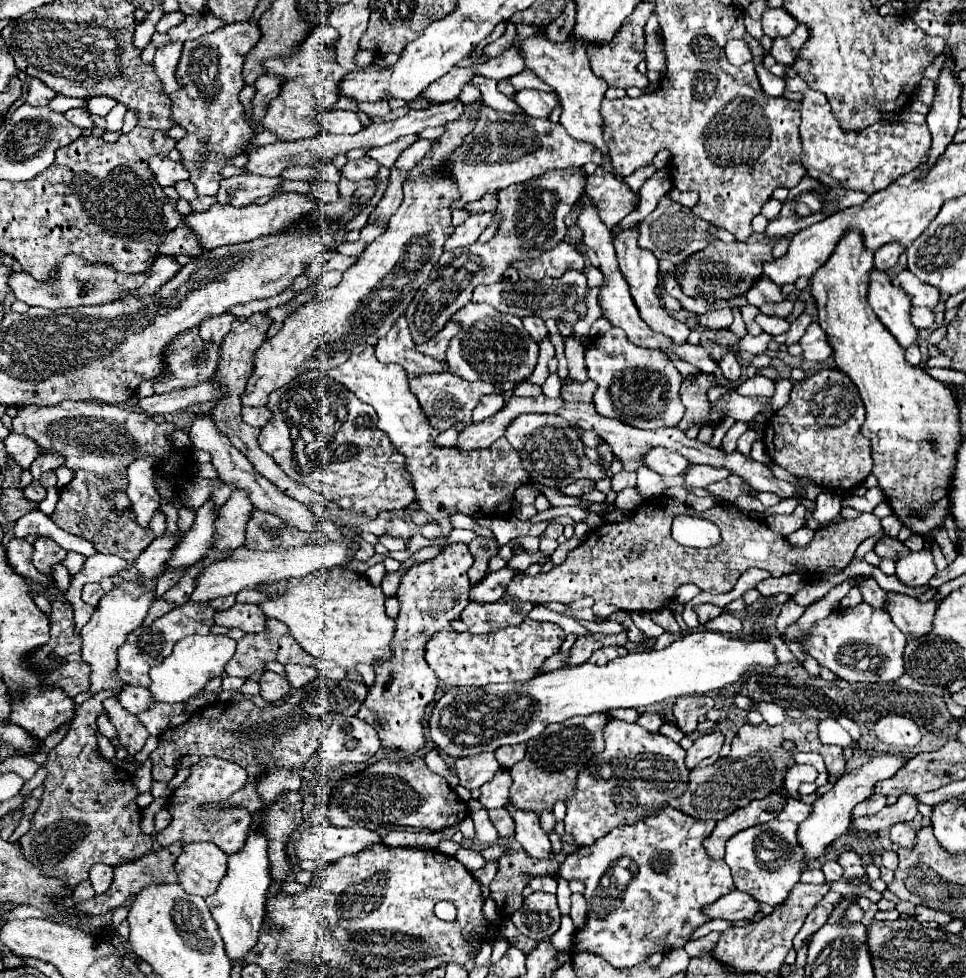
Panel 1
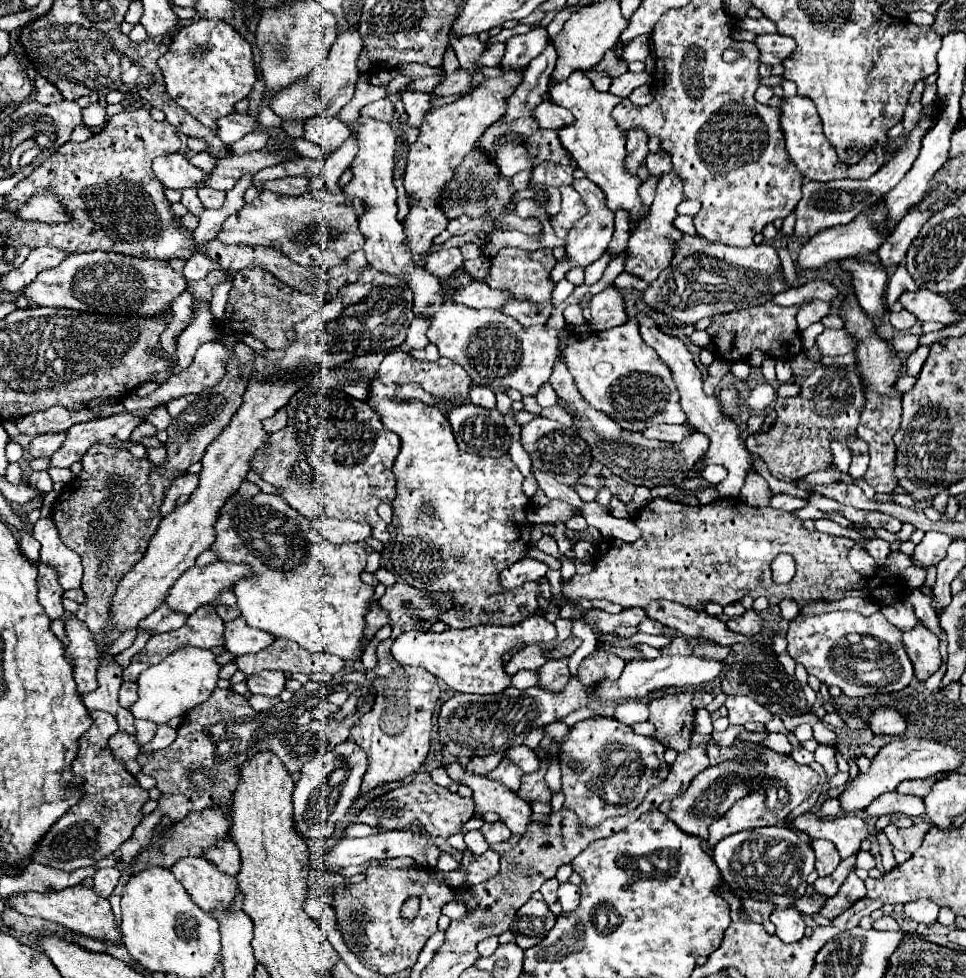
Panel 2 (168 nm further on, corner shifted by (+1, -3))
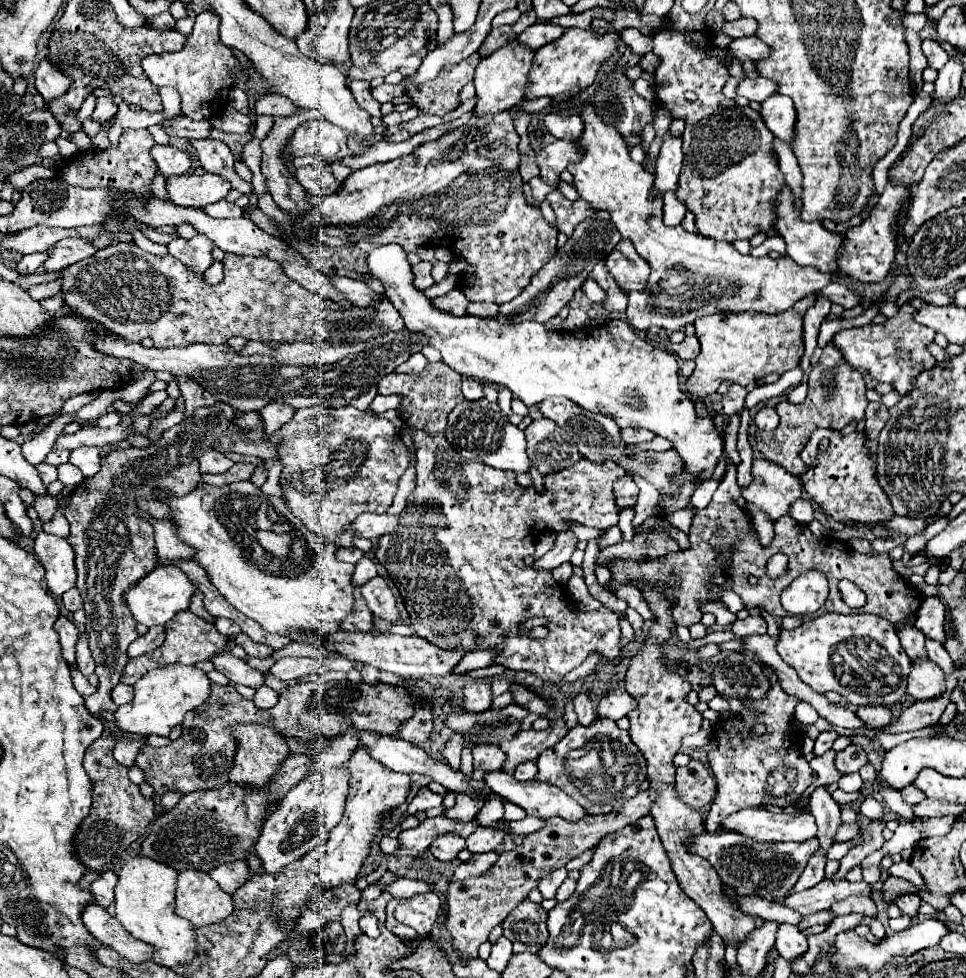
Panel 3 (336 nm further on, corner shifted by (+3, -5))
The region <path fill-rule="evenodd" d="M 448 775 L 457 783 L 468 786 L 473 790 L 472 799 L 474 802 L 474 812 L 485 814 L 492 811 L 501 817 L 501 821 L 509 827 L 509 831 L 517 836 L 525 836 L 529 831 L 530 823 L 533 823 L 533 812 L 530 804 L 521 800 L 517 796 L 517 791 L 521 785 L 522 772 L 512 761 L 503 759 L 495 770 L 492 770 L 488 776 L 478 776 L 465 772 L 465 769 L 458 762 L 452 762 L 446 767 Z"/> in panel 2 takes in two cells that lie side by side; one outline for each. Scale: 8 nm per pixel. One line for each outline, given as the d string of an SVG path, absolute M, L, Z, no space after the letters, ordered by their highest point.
M503 759L497 768L488 774L488 778L500 782L506 788L509 788L511 792L517 793L521 785L521 777L523 777L523 774L524 772L522 772L517 765L514 765L512 761Z
M458 762L446 767L448 775L457 783L473 790L474 812L485 814L492 811L501 817L501 821L509 827L509 831L517 836L525 836L533 823L533 812L530 804L521 800L516 792L511 792L500 782L490 780L488 776L478 776L465 772Z

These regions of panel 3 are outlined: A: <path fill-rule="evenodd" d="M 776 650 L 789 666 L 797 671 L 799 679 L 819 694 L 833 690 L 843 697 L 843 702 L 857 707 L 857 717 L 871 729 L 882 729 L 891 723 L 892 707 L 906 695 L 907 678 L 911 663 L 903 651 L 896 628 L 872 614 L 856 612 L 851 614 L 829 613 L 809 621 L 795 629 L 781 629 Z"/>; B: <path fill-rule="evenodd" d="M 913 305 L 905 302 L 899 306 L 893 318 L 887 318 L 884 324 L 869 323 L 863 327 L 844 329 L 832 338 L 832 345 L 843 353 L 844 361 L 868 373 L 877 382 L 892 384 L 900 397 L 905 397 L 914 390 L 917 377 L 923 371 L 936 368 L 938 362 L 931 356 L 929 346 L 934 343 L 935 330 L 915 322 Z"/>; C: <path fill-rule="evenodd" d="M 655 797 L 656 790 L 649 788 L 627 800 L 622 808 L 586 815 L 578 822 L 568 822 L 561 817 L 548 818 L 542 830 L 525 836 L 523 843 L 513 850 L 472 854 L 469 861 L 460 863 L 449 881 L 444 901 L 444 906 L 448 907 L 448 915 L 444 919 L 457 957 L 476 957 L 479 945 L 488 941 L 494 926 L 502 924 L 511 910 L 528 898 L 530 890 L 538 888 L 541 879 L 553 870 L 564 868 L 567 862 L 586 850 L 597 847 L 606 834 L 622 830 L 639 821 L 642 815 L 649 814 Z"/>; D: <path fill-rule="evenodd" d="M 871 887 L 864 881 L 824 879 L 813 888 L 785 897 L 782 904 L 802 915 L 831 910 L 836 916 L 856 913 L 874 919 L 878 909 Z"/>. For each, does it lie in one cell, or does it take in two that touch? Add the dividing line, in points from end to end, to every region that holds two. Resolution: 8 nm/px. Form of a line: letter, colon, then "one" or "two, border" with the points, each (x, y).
A: two, border (857, 707), (885, 705), (890, 708)
B: one
C: two, border (501, 851), (494, 863), (484, 873), (464, 879), (452, 879)
D: two, border (872, 897), (856, 894), (848, 895), (836, 900), (829, 907), (830, 909)

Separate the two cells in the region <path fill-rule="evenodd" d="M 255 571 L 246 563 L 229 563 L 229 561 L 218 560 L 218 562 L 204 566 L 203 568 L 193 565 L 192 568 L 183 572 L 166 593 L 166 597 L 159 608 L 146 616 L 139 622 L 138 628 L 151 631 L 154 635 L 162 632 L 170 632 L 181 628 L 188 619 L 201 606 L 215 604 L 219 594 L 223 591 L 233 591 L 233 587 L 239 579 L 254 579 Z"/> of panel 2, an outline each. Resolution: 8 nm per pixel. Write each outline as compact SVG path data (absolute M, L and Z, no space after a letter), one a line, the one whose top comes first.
M218 560L203 568L193 565L170 586L164 603L172 611L182 612L182 615L191 615L201 606L215 604L221 592L233 591L233 587L239 579L254 579L254 577L256 577L255 571L246 563L229 563L229 561Z
M161 603L159 608L146 616L139 622L138 628L144 628L151 631L154 635L160 635L162 632L170 632L181 628L188 619L188 615L182 615L182 612L172 611L166 603Z

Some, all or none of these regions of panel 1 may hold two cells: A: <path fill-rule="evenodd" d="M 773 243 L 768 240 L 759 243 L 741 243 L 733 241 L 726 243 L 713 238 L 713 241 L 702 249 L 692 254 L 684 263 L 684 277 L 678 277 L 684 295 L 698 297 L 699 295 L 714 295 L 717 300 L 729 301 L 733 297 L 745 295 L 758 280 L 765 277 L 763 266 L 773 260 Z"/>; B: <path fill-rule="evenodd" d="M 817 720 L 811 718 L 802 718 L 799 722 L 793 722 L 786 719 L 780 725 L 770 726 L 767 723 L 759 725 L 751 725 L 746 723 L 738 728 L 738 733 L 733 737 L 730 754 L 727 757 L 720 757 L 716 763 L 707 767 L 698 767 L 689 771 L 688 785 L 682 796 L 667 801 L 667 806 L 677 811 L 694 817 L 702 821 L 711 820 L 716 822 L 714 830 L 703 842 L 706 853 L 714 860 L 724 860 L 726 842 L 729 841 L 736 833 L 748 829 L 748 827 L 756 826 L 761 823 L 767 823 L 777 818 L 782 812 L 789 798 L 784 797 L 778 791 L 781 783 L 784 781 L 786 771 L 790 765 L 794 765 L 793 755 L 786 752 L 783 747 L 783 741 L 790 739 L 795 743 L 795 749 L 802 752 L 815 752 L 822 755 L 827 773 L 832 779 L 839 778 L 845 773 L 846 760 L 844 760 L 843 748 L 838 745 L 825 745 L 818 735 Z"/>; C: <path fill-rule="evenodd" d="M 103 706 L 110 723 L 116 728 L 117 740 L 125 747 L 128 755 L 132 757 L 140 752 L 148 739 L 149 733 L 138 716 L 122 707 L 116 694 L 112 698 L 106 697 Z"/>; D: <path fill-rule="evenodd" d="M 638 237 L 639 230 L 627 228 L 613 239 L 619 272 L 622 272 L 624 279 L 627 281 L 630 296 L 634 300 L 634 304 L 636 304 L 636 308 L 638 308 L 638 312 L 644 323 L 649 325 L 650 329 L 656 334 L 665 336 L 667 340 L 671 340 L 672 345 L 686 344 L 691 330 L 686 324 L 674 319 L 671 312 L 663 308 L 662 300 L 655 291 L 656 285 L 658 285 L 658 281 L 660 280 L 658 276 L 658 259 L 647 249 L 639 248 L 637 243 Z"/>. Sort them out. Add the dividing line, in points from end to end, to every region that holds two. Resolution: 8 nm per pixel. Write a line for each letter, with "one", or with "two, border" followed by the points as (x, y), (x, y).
A: one
B: two, border (777, 791), (775, 790), (761, 798), (750, 800), (716, 822)
C: one
D: one

